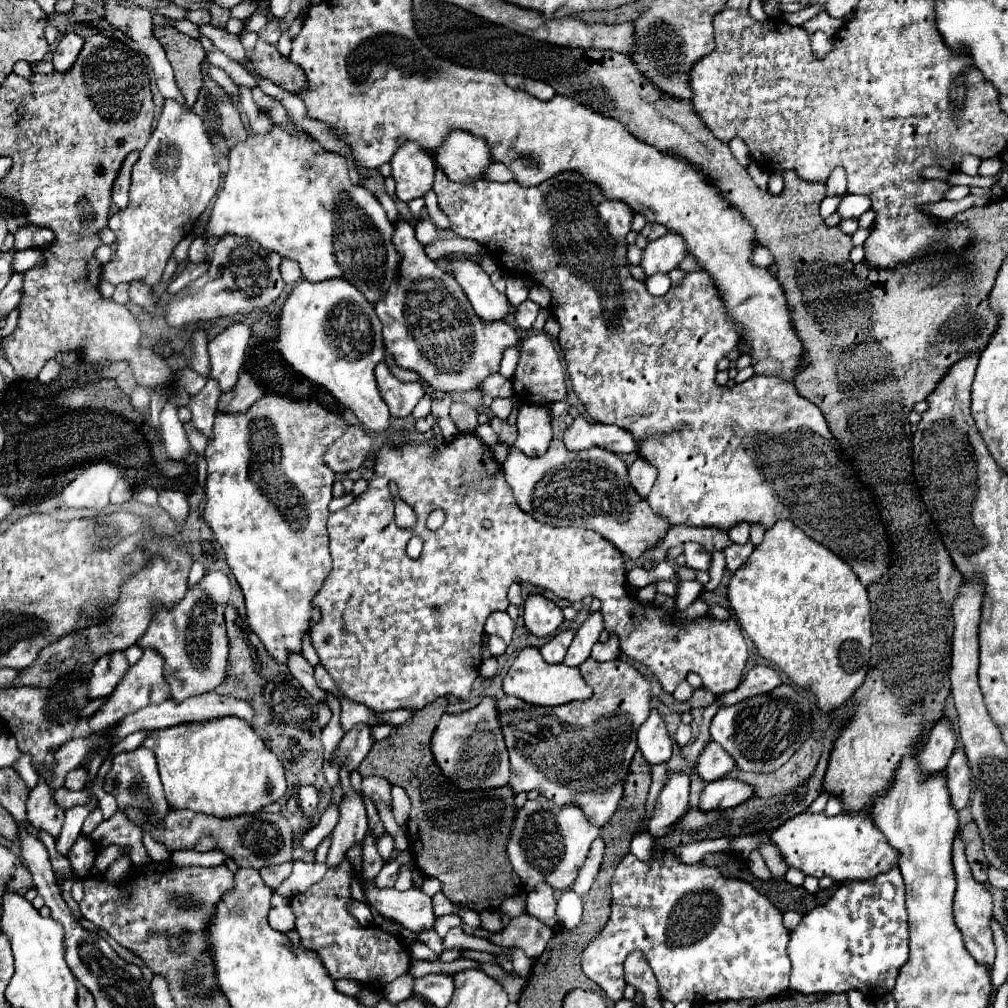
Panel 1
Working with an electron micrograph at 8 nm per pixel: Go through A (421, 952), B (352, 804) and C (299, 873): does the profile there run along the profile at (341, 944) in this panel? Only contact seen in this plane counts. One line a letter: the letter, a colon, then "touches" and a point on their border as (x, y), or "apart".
A: touches (408, 953)
B: touches (337, 867)
C: touches (311, 885)

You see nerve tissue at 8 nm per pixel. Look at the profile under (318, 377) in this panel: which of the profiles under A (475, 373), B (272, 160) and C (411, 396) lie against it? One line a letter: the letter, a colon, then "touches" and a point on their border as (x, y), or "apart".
A: touches (381, 329)
B: touches (345, 280)
C: touches (379, 390)

